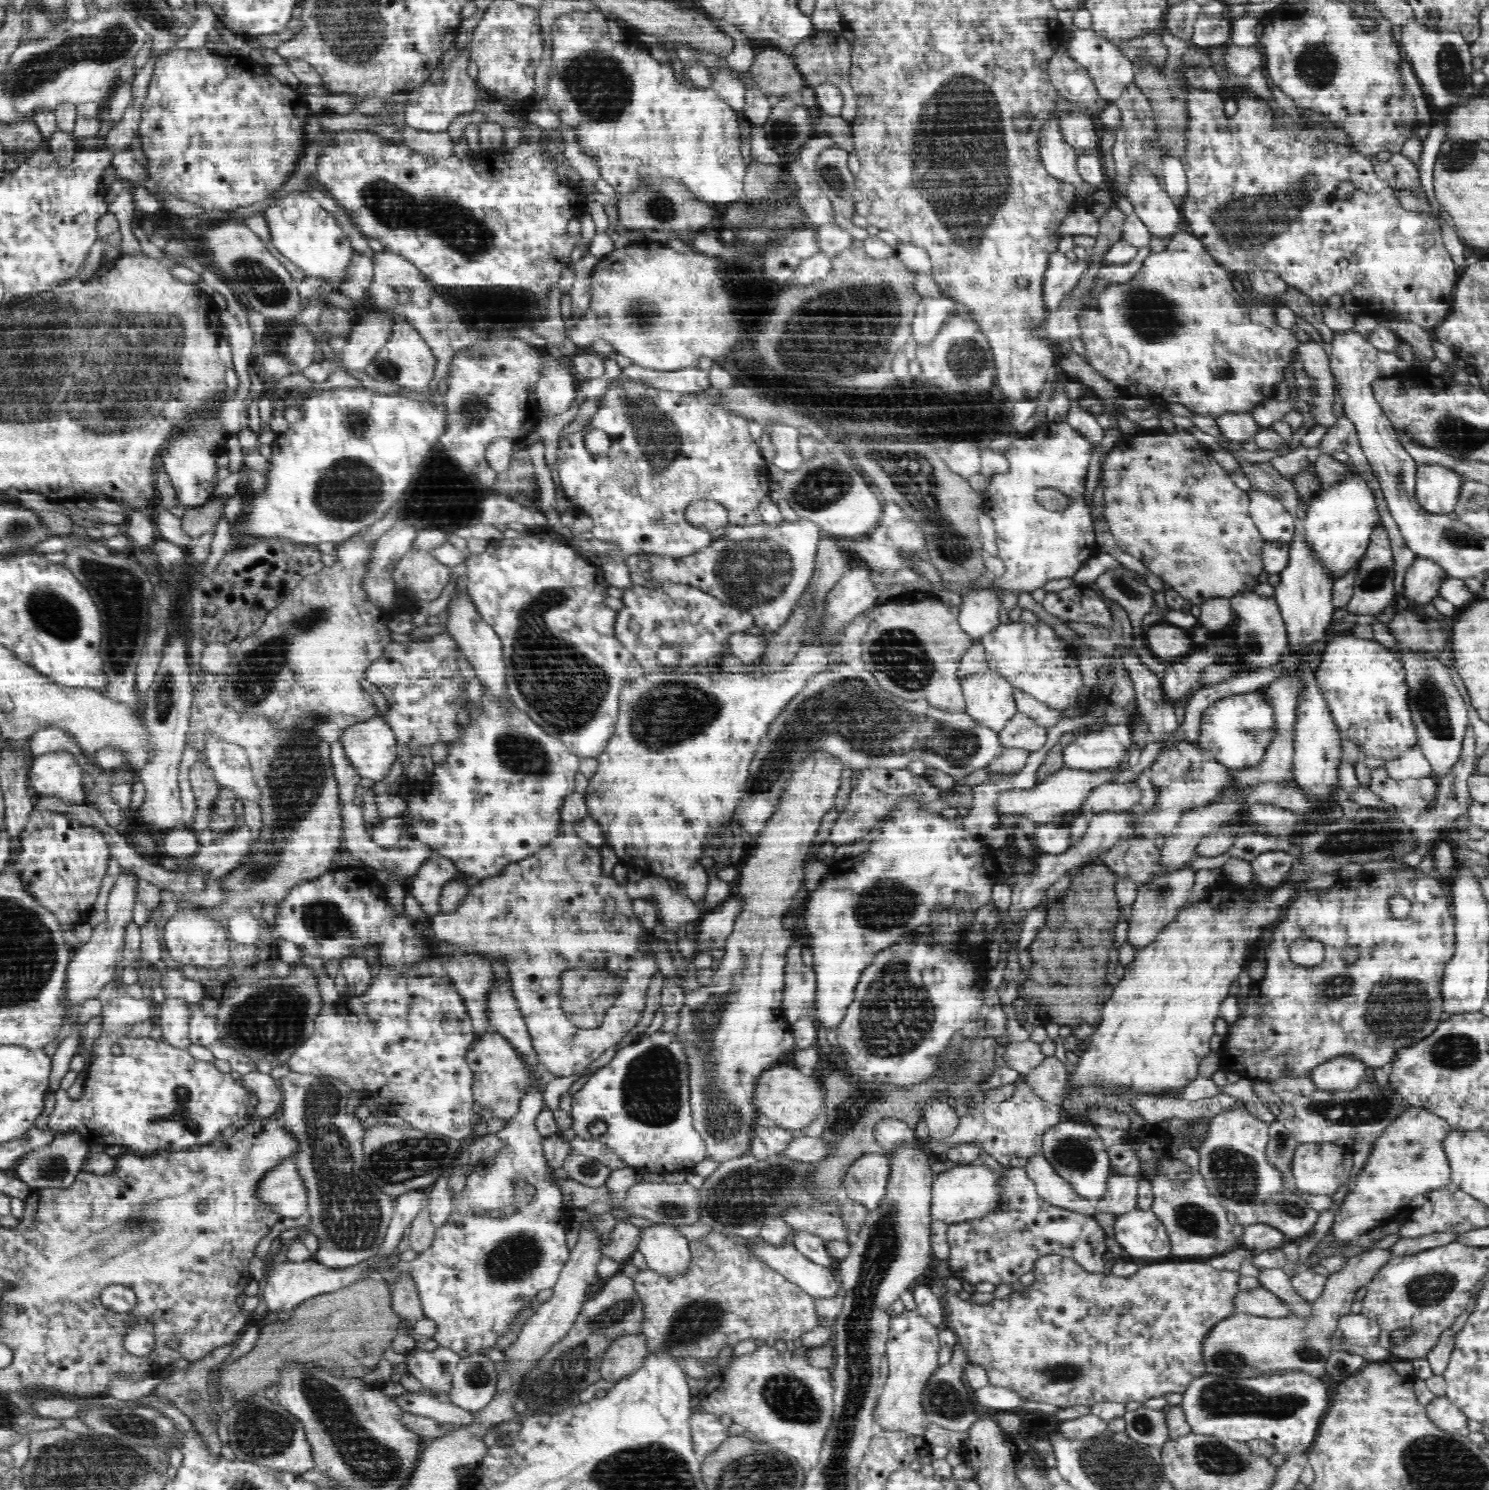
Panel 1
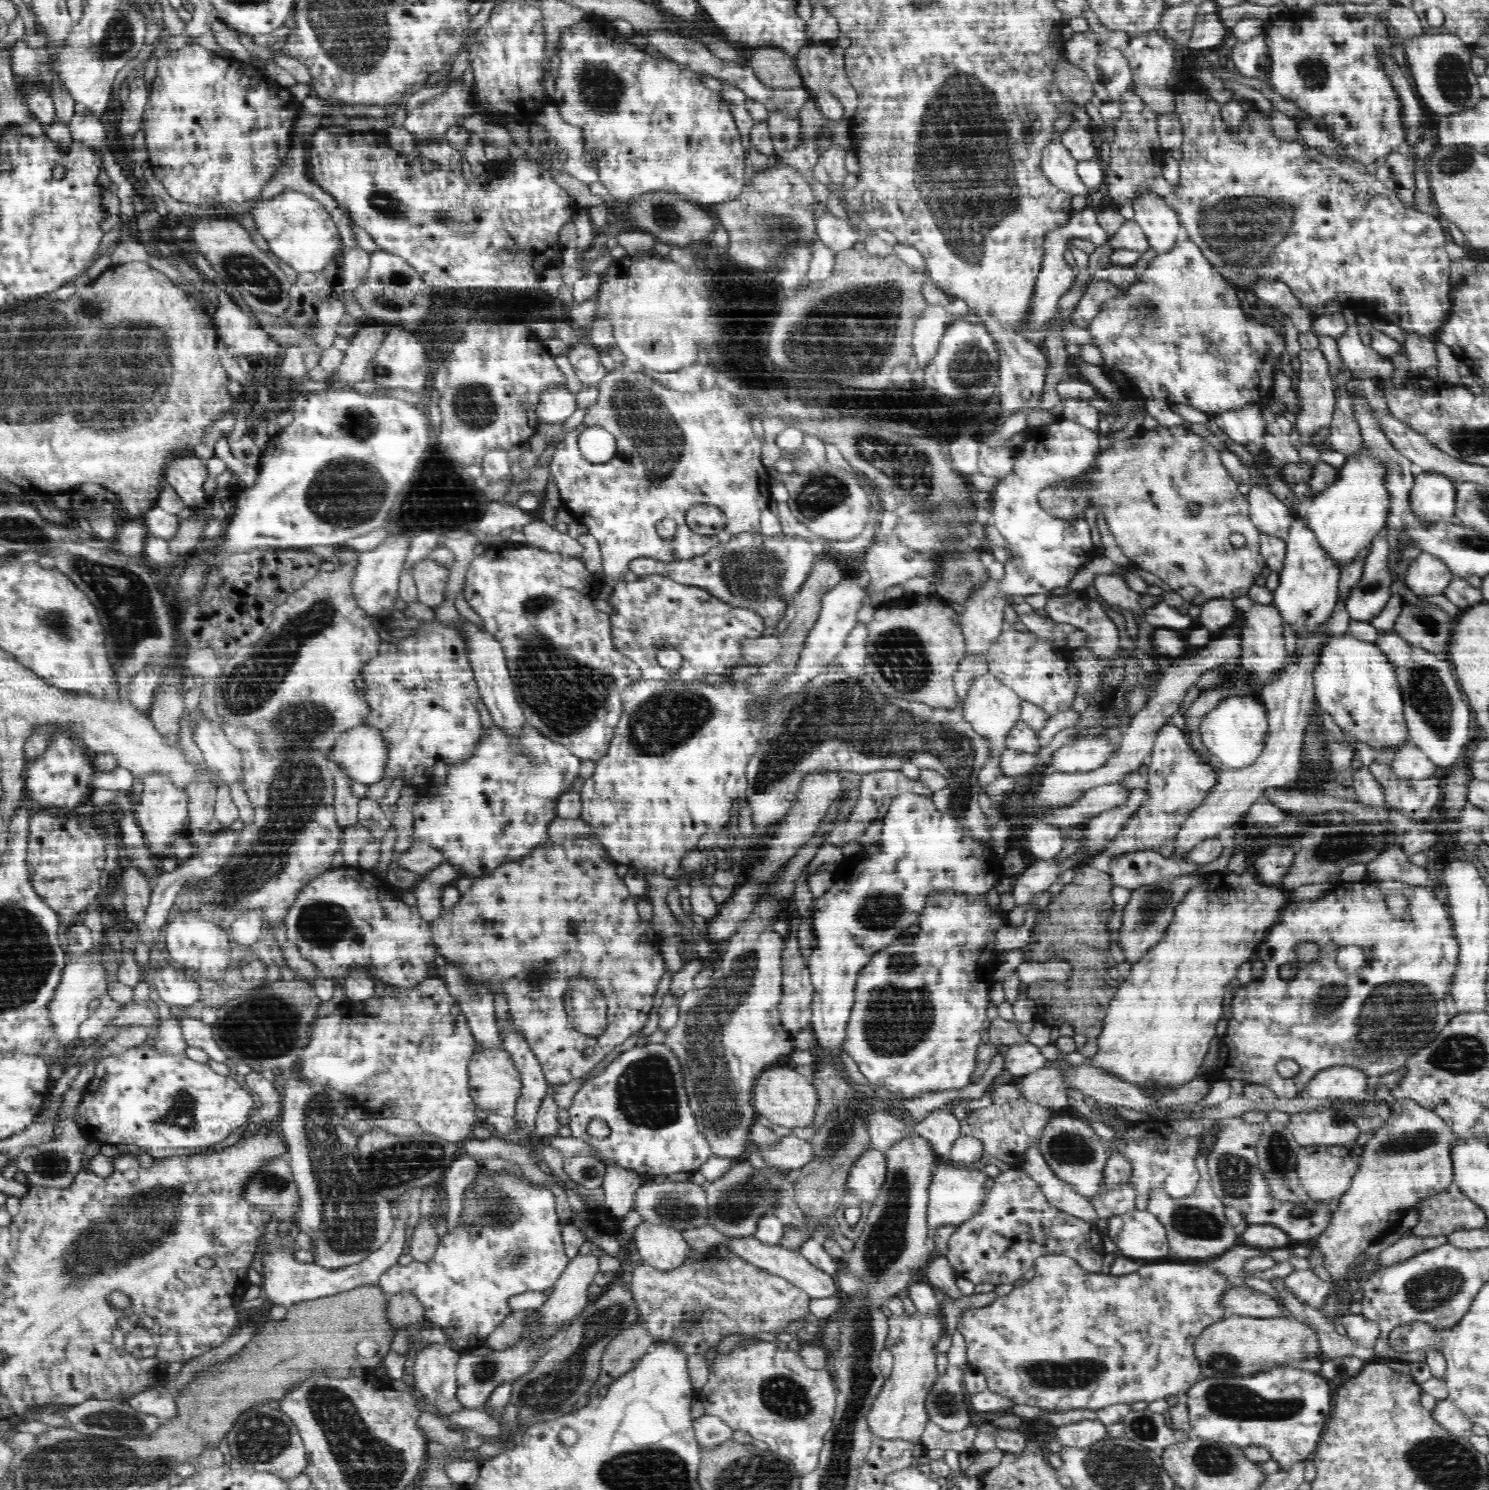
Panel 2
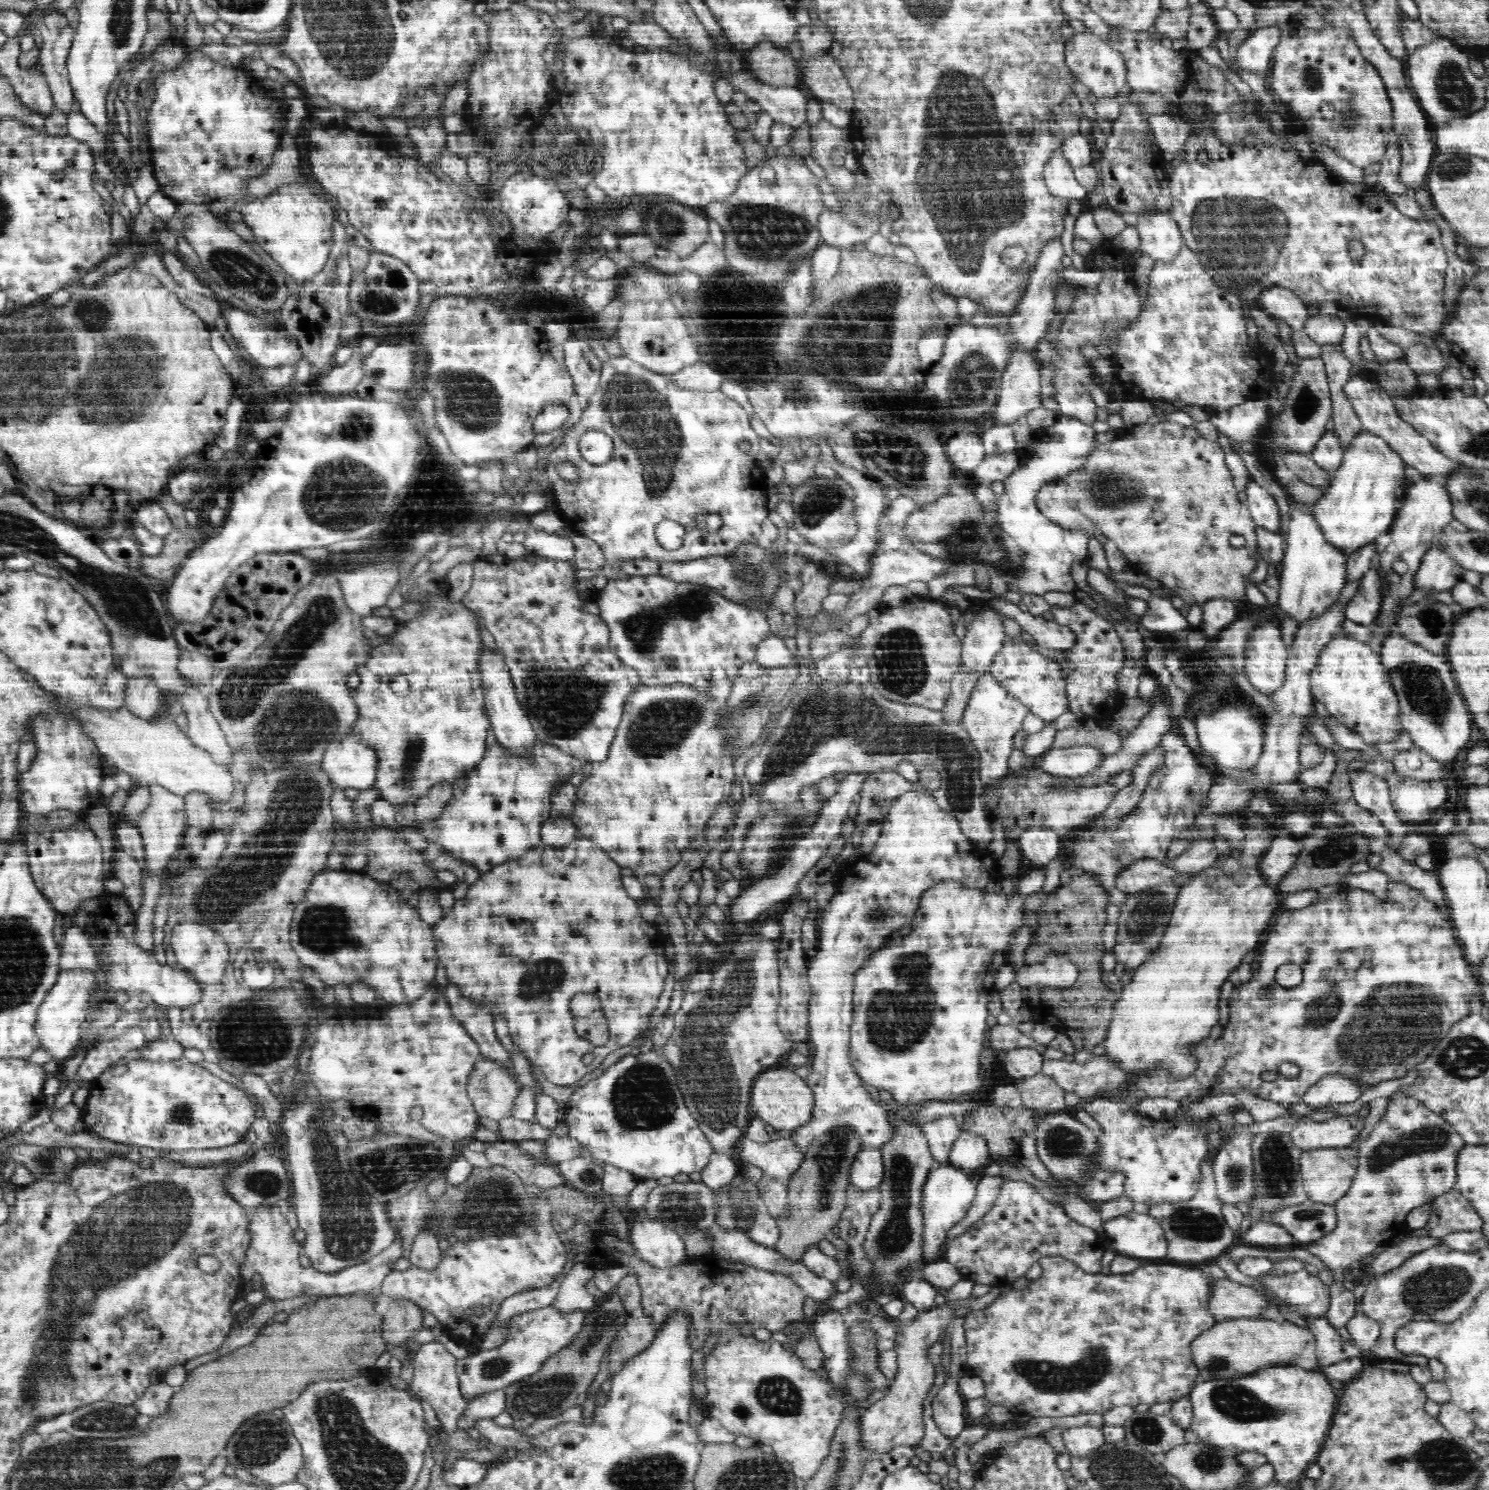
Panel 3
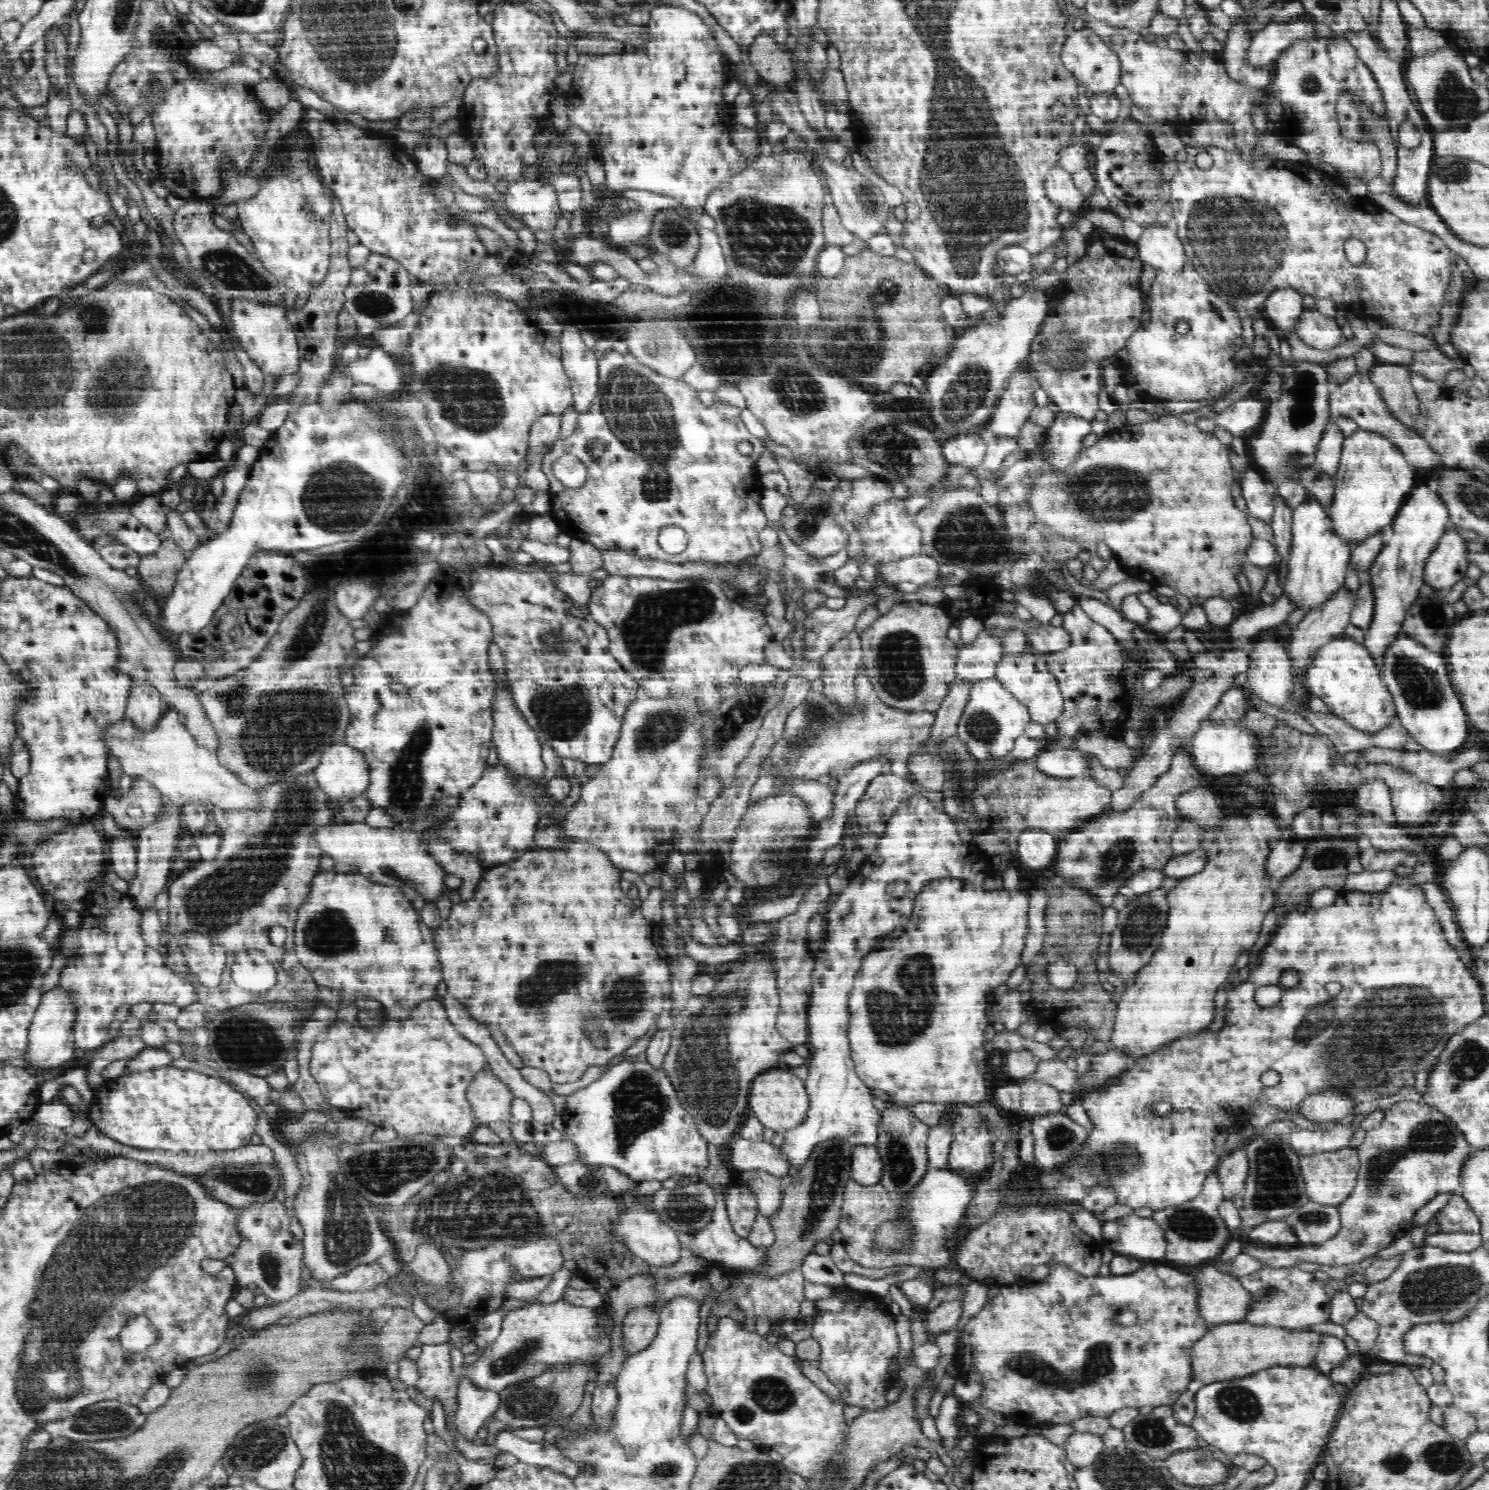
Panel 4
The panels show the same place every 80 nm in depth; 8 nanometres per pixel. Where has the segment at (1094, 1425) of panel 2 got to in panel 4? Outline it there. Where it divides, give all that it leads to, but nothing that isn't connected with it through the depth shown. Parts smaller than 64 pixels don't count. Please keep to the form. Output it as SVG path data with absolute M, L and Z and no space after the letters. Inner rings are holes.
M1075 1431L1064 1443L1067 1460L1078 1470L1096 1462L1104 1448L1101 1435Z

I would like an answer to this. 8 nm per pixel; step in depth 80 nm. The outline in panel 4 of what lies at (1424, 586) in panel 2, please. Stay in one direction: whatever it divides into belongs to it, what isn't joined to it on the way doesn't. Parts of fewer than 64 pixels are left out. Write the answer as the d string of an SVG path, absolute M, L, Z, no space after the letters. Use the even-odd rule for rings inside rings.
M1448 528L1426 562L1426 585L1445 592L1467 576L1466 541L1456 528Z

